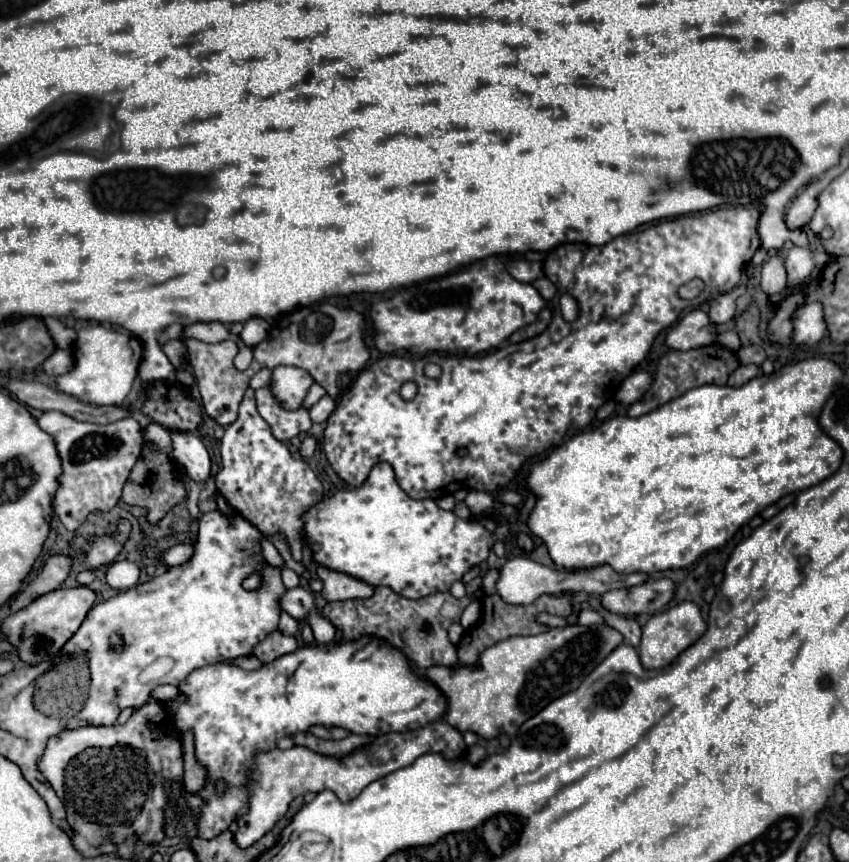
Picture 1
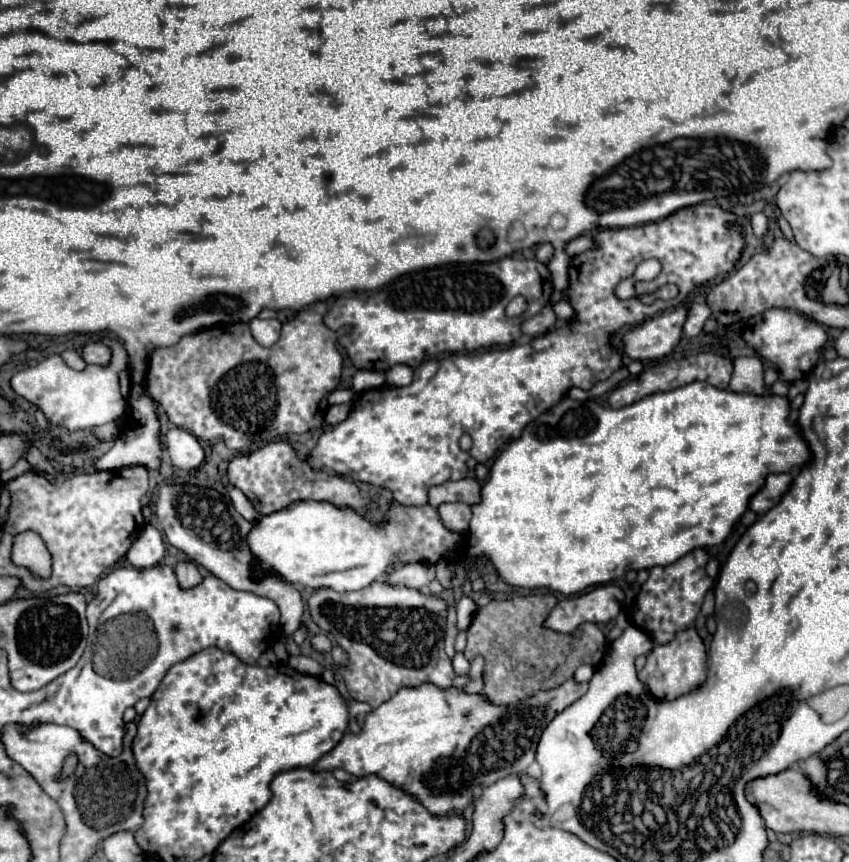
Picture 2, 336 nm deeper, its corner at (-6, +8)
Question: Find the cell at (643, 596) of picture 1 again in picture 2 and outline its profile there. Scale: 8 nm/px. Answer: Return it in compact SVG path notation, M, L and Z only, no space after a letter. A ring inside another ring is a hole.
M600 585L578 597L564 597L544 621L546 629L572 635L582 623L608 623L620 613L624 593L618 585Z

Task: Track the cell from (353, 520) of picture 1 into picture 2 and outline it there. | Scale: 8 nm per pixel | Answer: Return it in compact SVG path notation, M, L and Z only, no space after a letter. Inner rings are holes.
M298 501L290 507L264 515L260 521L254 523L246 537L248 549L252 553L252 577L262 579L266 575L276 575L290 585L304 585L304 587L332 587L334 591L358 591L368 587L372 581L380 579L388 565L394 561L424 561L434 565L440 559L458 559L462 555L464 537L454 535L442 527L438 519L438 511L432 505L424 507L392 507L390 513L384 517L380 527L374 527L366 519L362 519L354 511L338 511L330 507L330 503L314 503L314 501Z

